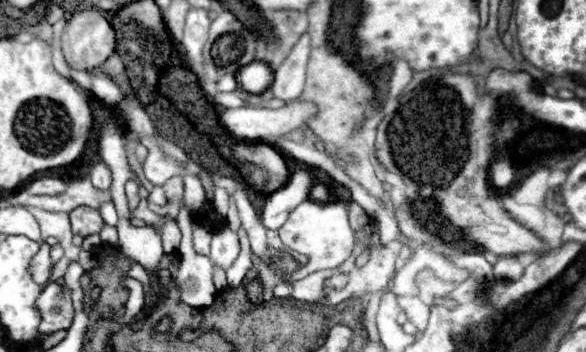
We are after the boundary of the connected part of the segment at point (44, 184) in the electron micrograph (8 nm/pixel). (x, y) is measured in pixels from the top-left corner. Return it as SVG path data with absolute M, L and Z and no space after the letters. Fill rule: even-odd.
M38 178L28 186L30 194L40 194L40 196L58 196L66 190L66 182L60 178Z

